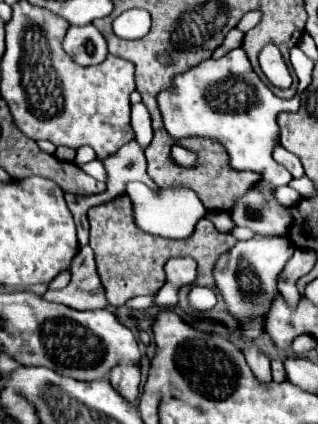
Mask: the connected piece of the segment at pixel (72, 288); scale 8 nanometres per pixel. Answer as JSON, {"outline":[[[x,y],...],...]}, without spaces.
{"outline":[[[86,245],[86,249],[78,251],[78,255],[72,261],[72,271],[70,273],[72,273],[70,283],[60,291],[48,289],[48,284],[38,284],[40,287],[42,285],[46,287],[46,293],[42,295],[42,299],[62,303],[62,305],[78,309],[78,311],[108,307],[108,301],[106,301],[104,293],[98,293],[98,289],[102,287],[102,281],[98,277],[94,251],[92,251],[90,245]]]}

